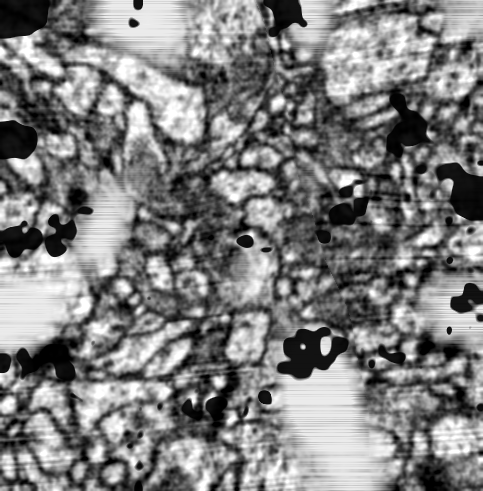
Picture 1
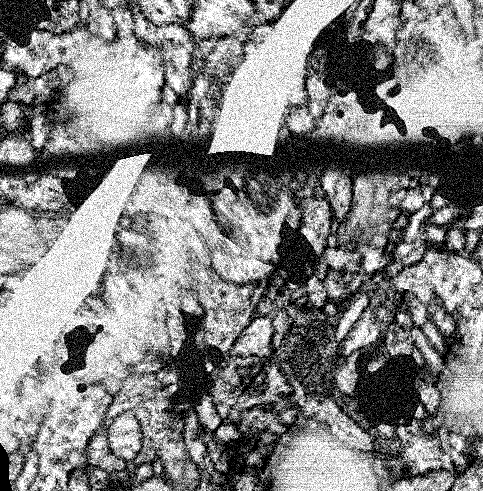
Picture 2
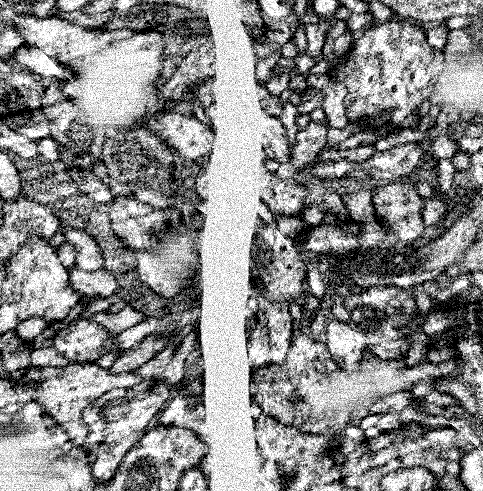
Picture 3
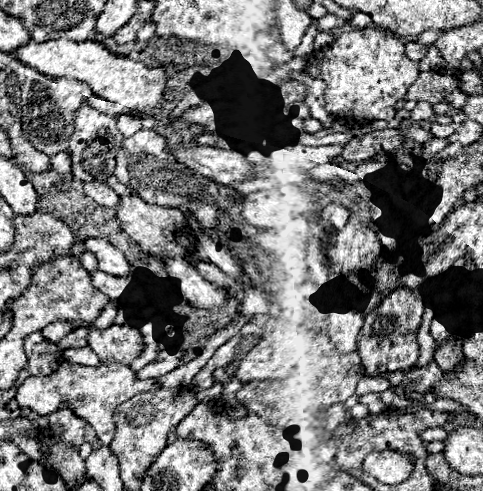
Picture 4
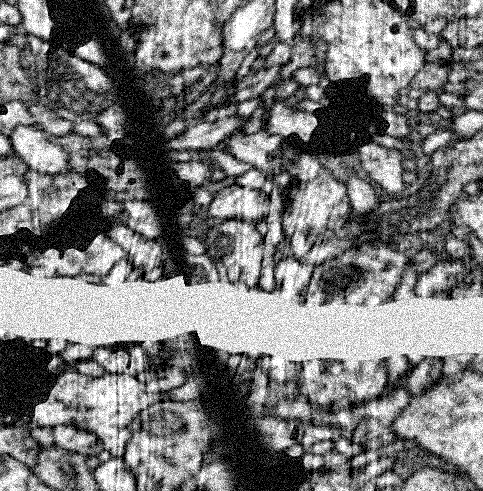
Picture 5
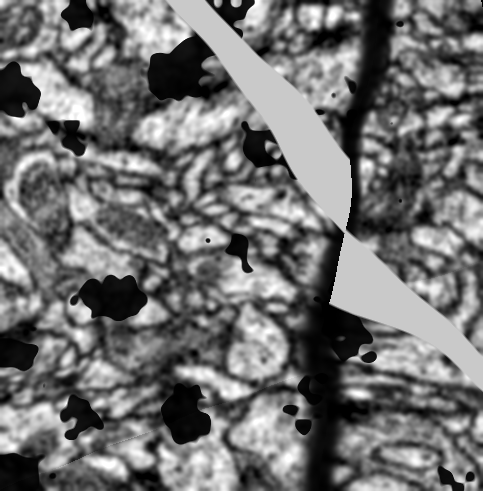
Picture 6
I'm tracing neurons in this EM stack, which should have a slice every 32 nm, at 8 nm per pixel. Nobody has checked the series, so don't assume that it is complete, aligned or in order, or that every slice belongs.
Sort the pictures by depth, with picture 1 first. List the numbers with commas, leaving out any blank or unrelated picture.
1, 2, 3, 4, 5, 6

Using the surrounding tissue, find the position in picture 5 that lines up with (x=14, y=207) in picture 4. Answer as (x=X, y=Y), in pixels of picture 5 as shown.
(x=31, y=165)

